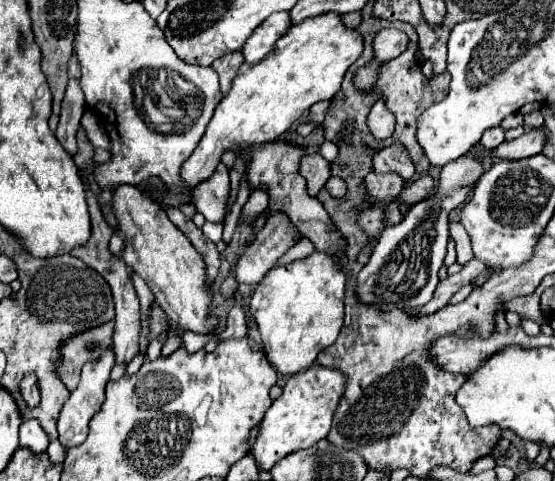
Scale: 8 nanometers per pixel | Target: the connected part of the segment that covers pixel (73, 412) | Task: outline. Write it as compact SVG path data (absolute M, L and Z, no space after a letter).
M107 349L107 353L103 353L99 361L93 361L93 363L83 365L79 385L77 385L77 389L69 395L69 399L65 401L65 405L61 407L59 421L57 421L59 443L61 443L65 449L77 447L77 445L81 445L81 443L85 441L87 431L89 431L89 421L91 421L91 417L101 409L101 405L103 405L103 401L105 401L105 385L107 385L107 379L109 379L109 373L111 373L113 365L115 365L113 349Z

